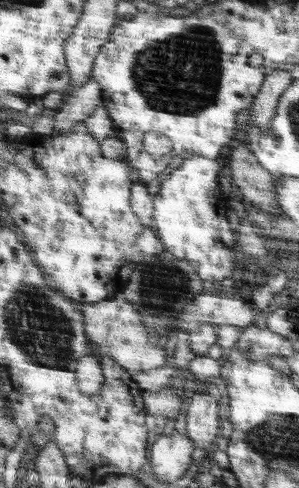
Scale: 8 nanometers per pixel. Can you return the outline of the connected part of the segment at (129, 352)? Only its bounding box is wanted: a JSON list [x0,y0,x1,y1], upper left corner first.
[78,293,167,396]

